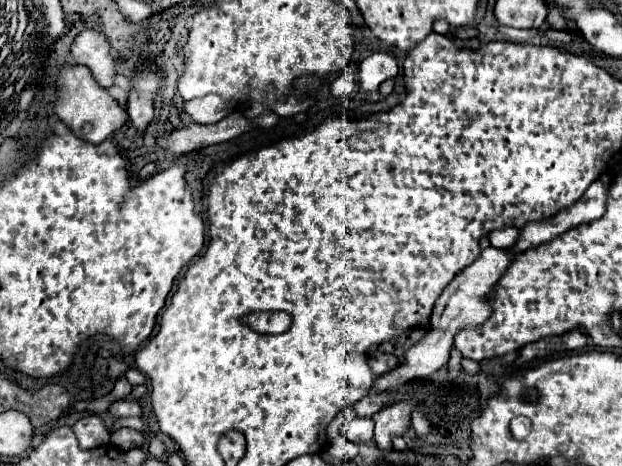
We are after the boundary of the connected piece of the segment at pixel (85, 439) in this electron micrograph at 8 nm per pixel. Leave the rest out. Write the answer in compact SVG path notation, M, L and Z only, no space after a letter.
M84 416L80 418L74 426L72 426L80 448L88 450L88 448L98 448L98 446L106 446L110 442L110 434L108 428L104 426L104 422L98 416Z

